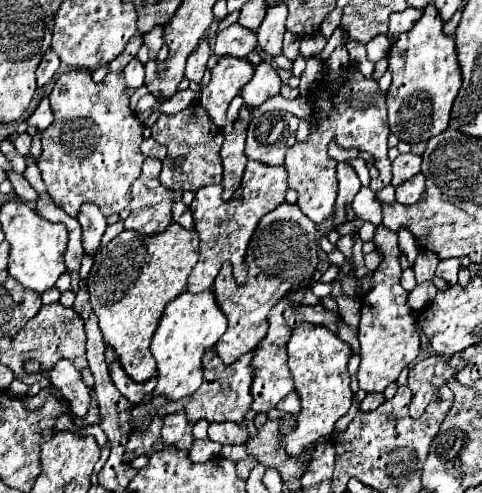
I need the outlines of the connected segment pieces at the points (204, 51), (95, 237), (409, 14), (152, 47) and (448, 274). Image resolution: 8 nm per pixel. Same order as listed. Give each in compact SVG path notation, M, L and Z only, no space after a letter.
M203 41L203 43L187 57L185 77L187 77L189 81L199 83L199 81L203 79L203 73L205 73L205 65L207 65L209 55L211 55L211 49L209 49L209 45Z
M83 203L83 209L79 209L77 219L83 227L83 249L85 249L85 253L93 255L101 243L107 221L105 221L103 213L97 209L97 205L91 205L91 203Z
M409 7L401 13L391 13L391 17L389 17L389 37L395 39L399 33L409 31L419 21L421 15L423 15L423 11L413 9L413 7Z
M155 26L153 31L149 31L149 33L143 35L143 41L148 46L150 58L153 60L157 58L159 50L165 44L163 31L163 27Z
M447 259L447 261L439 261L439 267L437 267L437 277L445 279L449 285L457 283L457 273L459 273L459 267L461 267L461 261L459 259Z

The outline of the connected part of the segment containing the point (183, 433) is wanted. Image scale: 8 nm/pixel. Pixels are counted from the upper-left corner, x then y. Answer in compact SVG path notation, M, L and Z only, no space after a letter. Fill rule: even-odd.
M171 413L163 417L161 437L167 445L177 445L179 449L191 449L187 433L189 433L189 421L187 417L183 417L183 413Z

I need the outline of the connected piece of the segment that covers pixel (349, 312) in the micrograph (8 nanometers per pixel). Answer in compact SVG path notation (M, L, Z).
M333 281L332 285L331 296L337 301L337 305L339 305L339 315L345 319L347 325L351 325L353 329L357 329L359 317L361 317L359 315L359 299L357 297L343 297L339 281Z

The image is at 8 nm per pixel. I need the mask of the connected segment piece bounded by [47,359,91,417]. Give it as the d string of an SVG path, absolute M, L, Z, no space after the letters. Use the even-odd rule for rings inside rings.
M63 359L59 361L47 377L51 379L51 385L61 391L61 395L71 403L71 411L75 417L87 415L87 407L91 405L91 391L83 383L81 373L71 365L71 361Z

